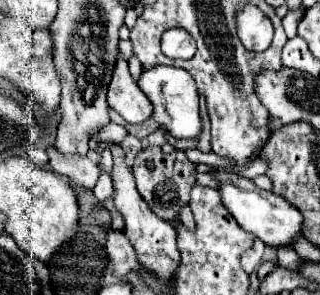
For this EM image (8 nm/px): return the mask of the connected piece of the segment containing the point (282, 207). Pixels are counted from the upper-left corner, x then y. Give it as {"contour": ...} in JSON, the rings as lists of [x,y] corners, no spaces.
{"contour":[[[216,171],[218,179],[220,179],[220,195],[222,195],[222,203],[226,205],[226,209],[230,211],[230,215],[238,221],[238,225],[248,231],[254,233],[258,239],[262,239],[266,245],[270,247],[288,247],[292,245],[300,235],[302,235],[302,227],[304,227],[304,217],[302,213],[290,205],[286,199],[282,199],[280,195],[274,195],[270,191],[258,189],[250,179],[238,177],[234,173],[226,173],[226,171]]]}

